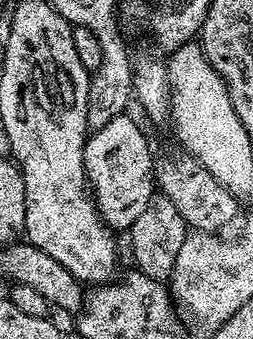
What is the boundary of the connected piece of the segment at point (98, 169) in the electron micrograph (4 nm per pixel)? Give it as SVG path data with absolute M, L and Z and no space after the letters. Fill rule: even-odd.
M127 117L113 118L101 128L90 131L83 146L83 168L87 173L89 193L95 199L99 215L115 232L130 231L157 190L151 146L142 128Z

